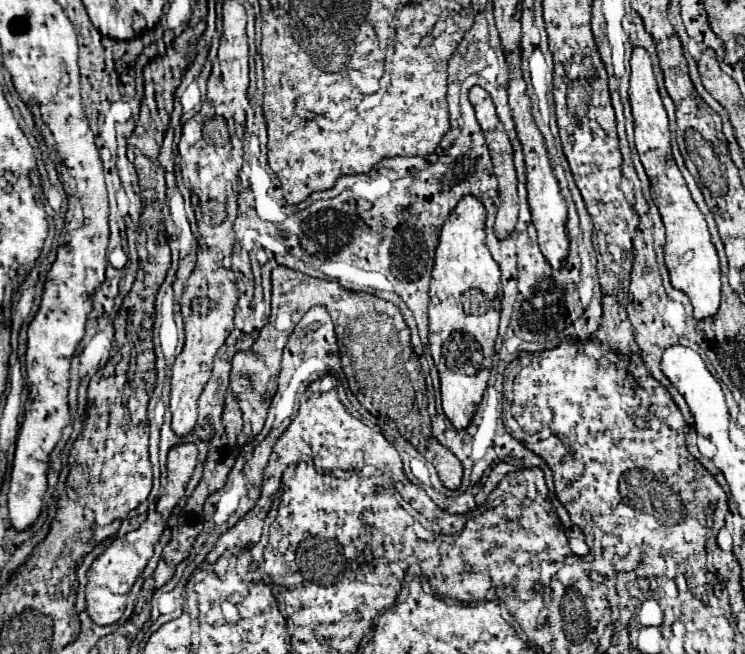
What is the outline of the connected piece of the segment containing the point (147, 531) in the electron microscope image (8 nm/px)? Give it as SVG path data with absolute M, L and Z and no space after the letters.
M157 511L159 521L149 525L149 521L145 521L139 529L117 537L89 567L87 571L87 615L97 623L97 625L111 625L115 621L119 621L119 617L125 611L125 603L127 603L127 593L133 587L135 579L141 575L141 571L145 569L147 561L153 557L153 549L155 543L159 543L159 537L165 529L165 517L163 511Z

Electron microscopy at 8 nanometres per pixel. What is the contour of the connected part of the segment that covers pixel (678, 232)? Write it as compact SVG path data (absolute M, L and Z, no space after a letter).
M635 47L631 55L631 87L629 87L631 109L635 117L635 145L641 157L641 163L651 181L651 197L663 217L667 229L665 243L665 263L669 269L669 277L675 289L689 295L695 319L705 319L717 313L719 297L721 297L721 269L717 249L711 241L711 233L703 213L693 201L687 183L675 165L669 145L669 121L663 107L663 101L657 91L657 81L653 75L649 53L643 47Z

